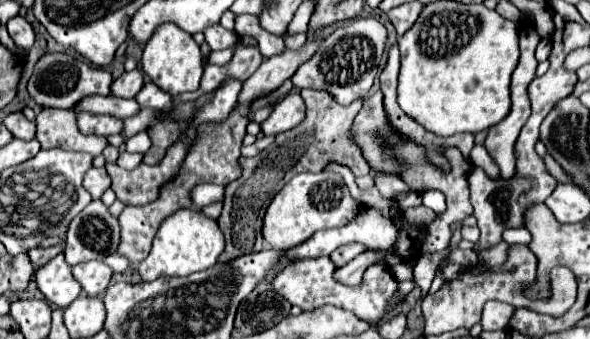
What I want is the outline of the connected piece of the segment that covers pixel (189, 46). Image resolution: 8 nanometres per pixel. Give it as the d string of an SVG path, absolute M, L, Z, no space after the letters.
M165 23L147 41L147 45L143 49L143 57L141 57L141 67L143 67L143 73L159 89L177 97L181 93L199 89L201 77L203 77L203 71L205 71L205 59L201 55L199 45L193 41L193 37L189 33L185 33L183 29L179 29L173 23Z

